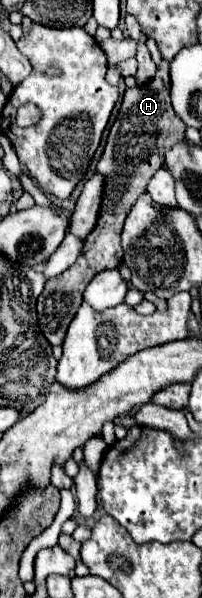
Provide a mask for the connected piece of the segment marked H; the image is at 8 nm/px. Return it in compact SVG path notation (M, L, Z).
M163 60L157 68L157 74L145 82L137 84L135 88L127 88L121 110L117 114L115 124L111 126L105 152L97 164L97 172L103 176L103 200L97 224L93 232L87 236L83 252L79 254L77 262L65 270L59 278L51 278L45 284L45 290L41 292L37 300L37 316L39 316L39 328L43 330L43 336L49 340L51 346L63 344L63 334L67 332L67 326L71 324L71 318L77 314L77 308L83 300L83 292L87 284L93 280L95 274L107 268L117 268L123 258L121 250L121 230L123 222L133 206L133 202L145 192L147 182L151 176L163 166L165 150L171 148L179 138L185 136L183 120L177 118L171 98L169 98L169 62Z

